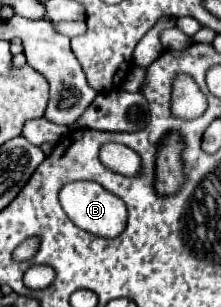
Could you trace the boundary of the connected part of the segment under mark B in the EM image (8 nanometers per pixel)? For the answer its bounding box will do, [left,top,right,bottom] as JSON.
[60,181,126,237]

